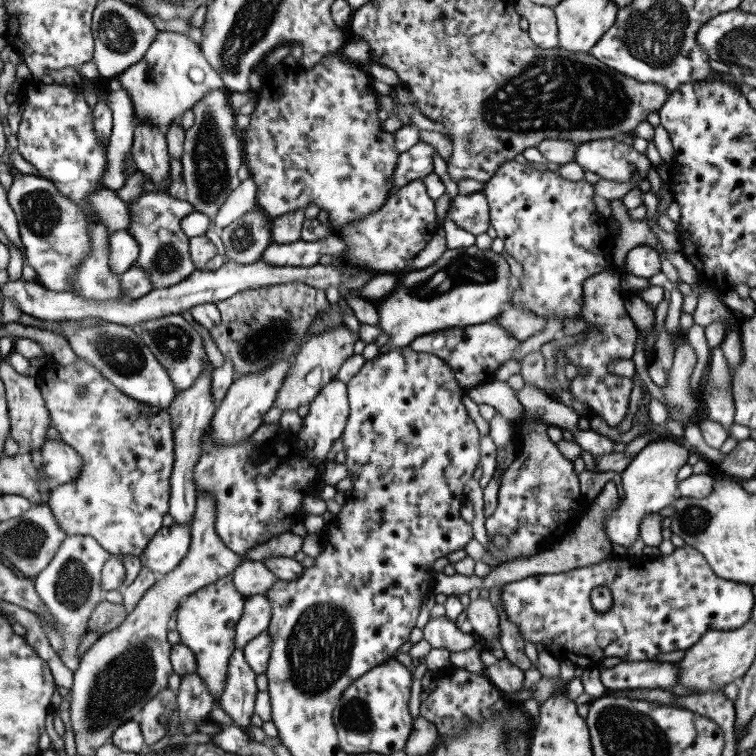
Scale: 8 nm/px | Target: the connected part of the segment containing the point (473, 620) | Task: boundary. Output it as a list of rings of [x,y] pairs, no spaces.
[[[477,597],[470,600],[463,612],[476,638],[499,638],[499,618],[489,599]]]

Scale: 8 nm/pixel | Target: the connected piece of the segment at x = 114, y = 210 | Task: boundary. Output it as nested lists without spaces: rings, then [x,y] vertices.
[[[107,188],[93,190],[85,196],[85,201],[89,207],[95,209],[95,213],[101,217],[101,223],[107,227],[111,234],[117,230],[126,230],[131,220],[131,211],[126,201],[122,201],[115,191]]]

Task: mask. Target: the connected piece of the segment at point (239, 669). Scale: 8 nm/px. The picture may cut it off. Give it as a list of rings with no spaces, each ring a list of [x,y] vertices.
[[[241,647],[235,648],[231,652],[231,656],[229,656],[225,686],[223,686],[223,692],[221,692],[221,696],[219,696],[215,706],[221,707],[221,710],[231,718],[231,726],[239,727],[246,733],[247,728],[252,725],[250,719],[254,716],[253,706],[257,689],[255,682],[256,674],[251,671],[251,667],[243,659],[243,651],[241,650]]]

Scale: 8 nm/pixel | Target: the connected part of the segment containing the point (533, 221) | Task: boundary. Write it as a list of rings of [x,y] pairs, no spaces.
[[[513,159],[499,165],[493,176],[484,183],[481,192],[486,196],[489,208],[489,224],[495,229],[496,237],[503,241],[503,250],[519,262],[522,268],[519,287],[509,294],[511,306],[533,311],[545,317],[545,322],[549,316],[559,320],[581,318],[583,281],[605,269],[614,268],[611,250],[615,238],[606,230],[607,219],[595,209],[592,184],[583,178],[569,181],[554,171],[531,169]]]

